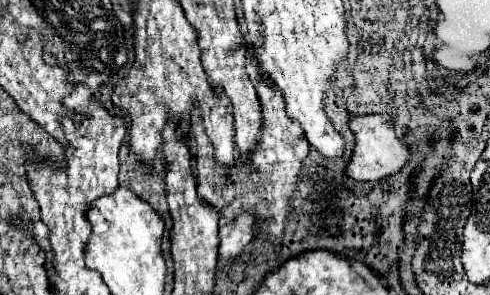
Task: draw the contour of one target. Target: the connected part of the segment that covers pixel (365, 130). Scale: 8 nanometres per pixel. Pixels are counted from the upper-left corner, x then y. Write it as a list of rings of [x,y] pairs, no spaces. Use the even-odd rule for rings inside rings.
[[[351,115],[349,129],[355,135],[355,149],[353,149],[351,161],[347,161],[347,167],[345,167],[347,177],[351,177],[353,181],[367,183],[367,181],[385,179],[401,171],[409,153],[407,153],[407,147],[395,137],[395,129],[391,121],[387,119],[387,115],[383,117],[381,115]]]

